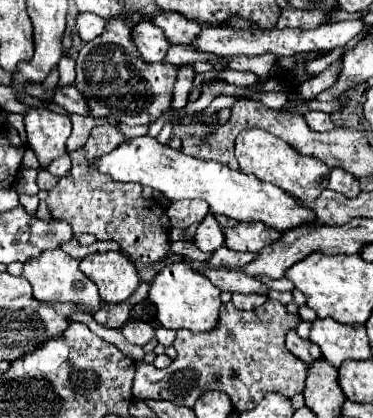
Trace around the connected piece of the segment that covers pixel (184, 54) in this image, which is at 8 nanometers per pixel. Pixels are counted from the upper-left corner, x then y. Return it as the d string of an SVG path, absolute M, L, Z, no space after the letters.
M171 45L163 62L171 63L175 66L189 64L196 60L201 60L211 63L211 60L219 56L205 52L197 52L188 45Z

